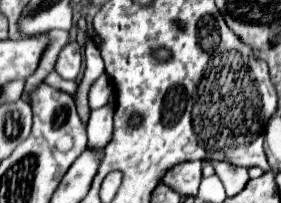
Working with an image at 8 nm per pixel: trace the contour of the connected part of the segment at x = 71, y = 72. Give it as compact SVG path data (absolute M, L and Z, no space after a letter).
M68 42L62 52L58 54L56 60L56 72L66 78L66 80L76 80L78 72L82 66L82 56L80 56L80 46L76 42Z

